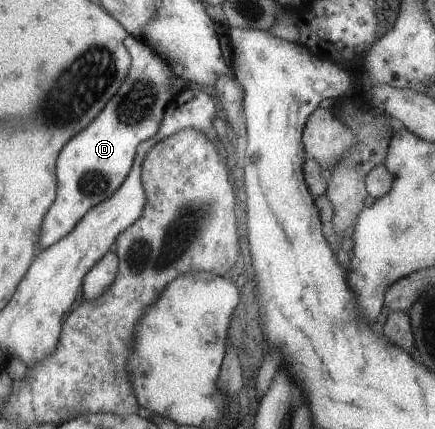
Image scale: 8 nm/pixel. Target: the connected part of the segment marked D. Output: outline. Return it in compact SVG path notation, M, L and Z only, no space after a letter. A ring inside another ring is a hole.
M130 34L123 39L123 44L129 53L130 59L132 59L128 75L124 77L124 83L118 87L116 95L104 105L104 109L100 111L100 115L96 115L82 131L78 131L62 147L62 151L58 153L55 167L55 198L41 221L37 244L38 249L48 247L56 240L63 238L92 206L108 199L120 187L120 184L124 181L126 174L131 168L135 147L141 141L152 137L156 133L164 113L164 108L167 106L168 100L173 97L168 92L168 85L170 79L173 77L176 78L176 76L169 69L169 65L165 59L146 45L144 41L134 39Z

